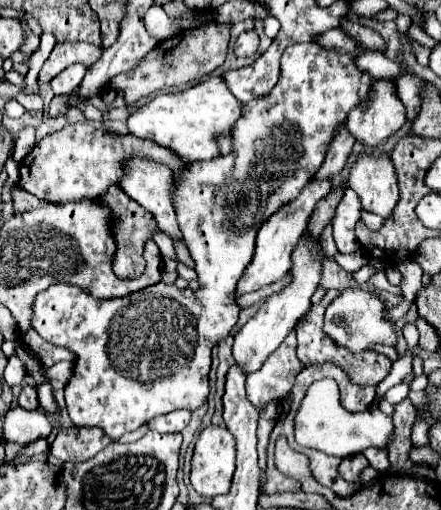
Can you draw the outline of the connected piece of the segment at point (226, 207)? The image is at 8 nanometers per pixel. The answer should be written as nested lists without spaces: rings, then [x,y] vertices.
[[[313,41],[291,45],[281,57],[281,77],[271,93],[243,105],[241,117],[231,129],[231,153],[179,169],[171,197],[183,241],[195,262],[199,291],[181,291],[159,283],[117,301],[97,301],[77,285],[53,283],[45,291],[37,293],[31,307],[31,327],[45,341],[65,347],[77,355],[75,373],[65,387],[67,411],[75,427],[99,427],[117,441],[125,431],[135,431],[163,413],[171,413],[175,409],[193,411],[207,401],[211,349],[225,339],[237,323],[239,307],[235,305],[235,287],[253,259],[259,227],[281,207],[297,199],[301,189],[325,161],[337,127],[347,121],[353,107],[367,99],[377,81],[367,71],[361,71],[355,65],[355,59],[355,53],[327,51]]]

